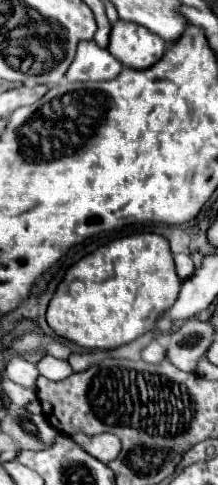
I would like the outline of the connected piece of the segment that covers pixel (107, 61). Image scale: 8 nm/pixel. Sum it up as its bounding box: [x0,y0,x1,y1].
[67,41,121,81]

